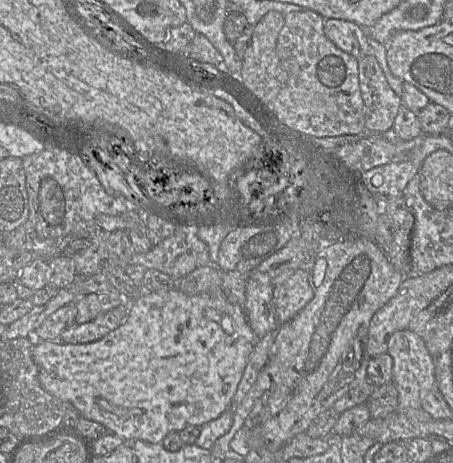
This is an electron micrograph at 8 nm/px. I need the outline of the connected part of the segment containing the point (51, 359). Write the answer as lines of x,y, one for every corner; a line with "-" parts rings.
179,289
164,293
144,291
140,297
131,300
130,305
130,313
125,323
97,341
69,344
59,339
35,340
32,358
38,367
38,378
43,389
62,402
70,402
82,417
100,423
108,432
118,435
125,441
144,440
151,443
162,443
163,438
171,431
179,432
188,426
202,426
218,418
229,408
257,340
245,312
239,306
230,303
224,294
223,297
214,297
208,294
190,296

